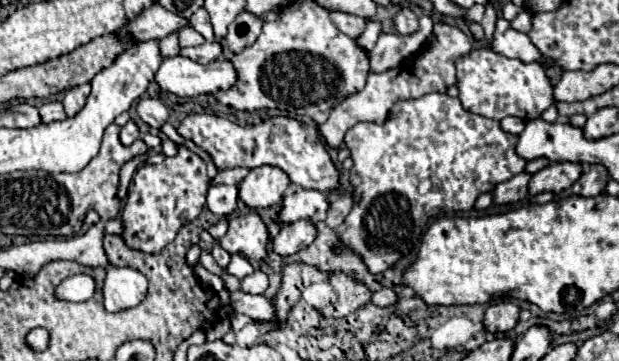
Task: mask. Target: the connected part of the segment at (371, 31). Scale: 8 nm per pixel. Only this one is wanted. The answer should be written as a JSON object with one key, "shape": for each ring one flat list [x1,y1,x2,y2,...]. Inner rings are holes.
{"shape":[[368,21,368,27,366,27,366,31,356,39,356,43,362,47,362,49,366,49,366,51,370,51,372,47,374,47,374,43,376,43,376,39,378,39,378,35,380,35,380,31,382,31,382,25,380,25,380,21]]}

